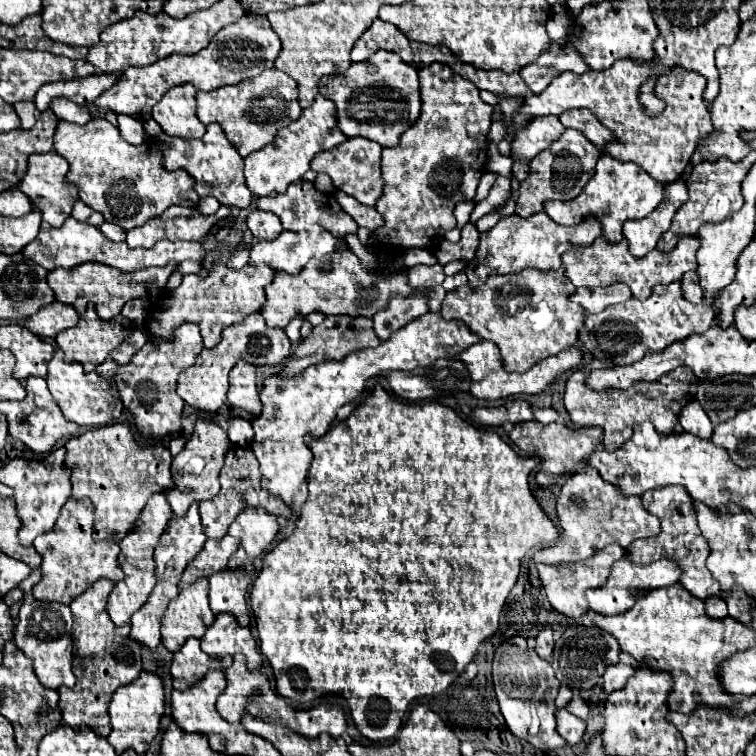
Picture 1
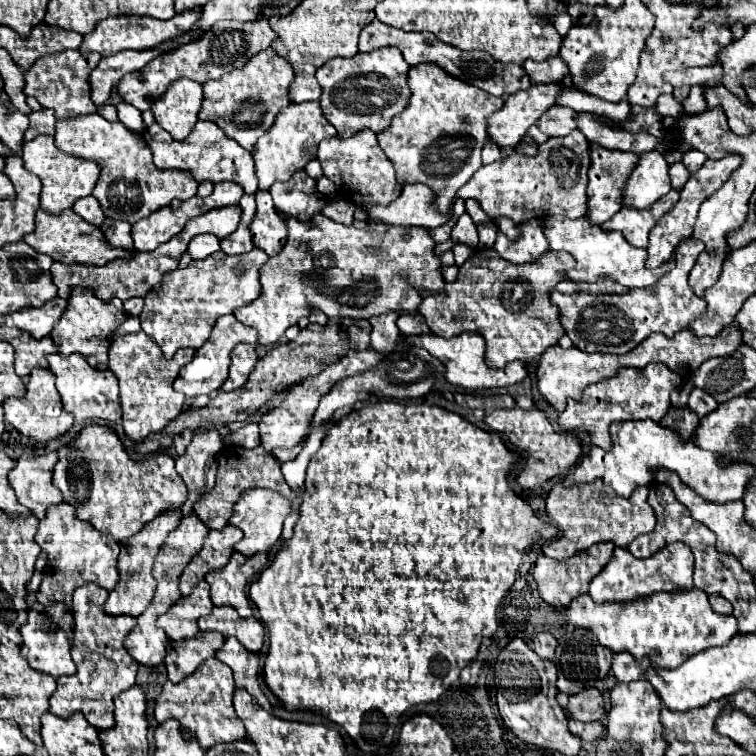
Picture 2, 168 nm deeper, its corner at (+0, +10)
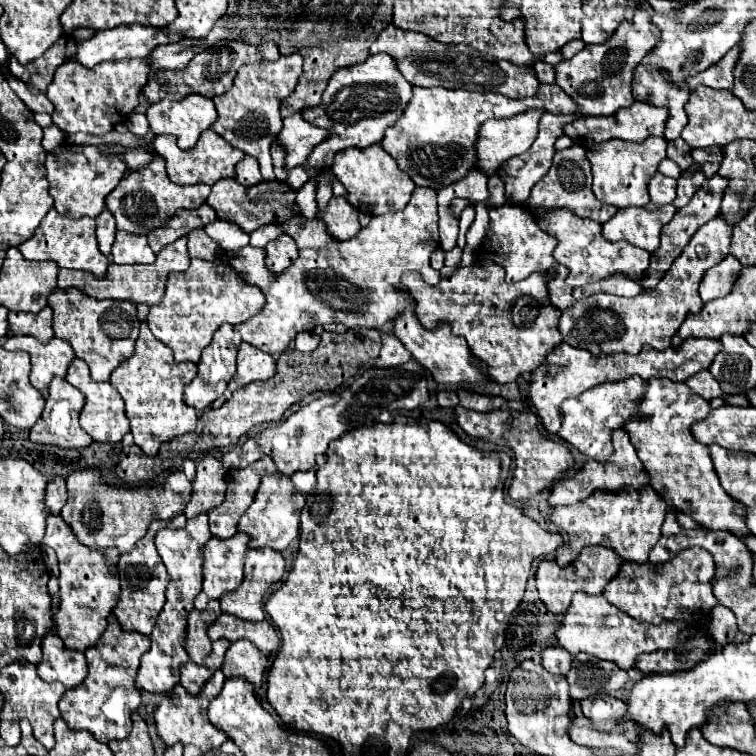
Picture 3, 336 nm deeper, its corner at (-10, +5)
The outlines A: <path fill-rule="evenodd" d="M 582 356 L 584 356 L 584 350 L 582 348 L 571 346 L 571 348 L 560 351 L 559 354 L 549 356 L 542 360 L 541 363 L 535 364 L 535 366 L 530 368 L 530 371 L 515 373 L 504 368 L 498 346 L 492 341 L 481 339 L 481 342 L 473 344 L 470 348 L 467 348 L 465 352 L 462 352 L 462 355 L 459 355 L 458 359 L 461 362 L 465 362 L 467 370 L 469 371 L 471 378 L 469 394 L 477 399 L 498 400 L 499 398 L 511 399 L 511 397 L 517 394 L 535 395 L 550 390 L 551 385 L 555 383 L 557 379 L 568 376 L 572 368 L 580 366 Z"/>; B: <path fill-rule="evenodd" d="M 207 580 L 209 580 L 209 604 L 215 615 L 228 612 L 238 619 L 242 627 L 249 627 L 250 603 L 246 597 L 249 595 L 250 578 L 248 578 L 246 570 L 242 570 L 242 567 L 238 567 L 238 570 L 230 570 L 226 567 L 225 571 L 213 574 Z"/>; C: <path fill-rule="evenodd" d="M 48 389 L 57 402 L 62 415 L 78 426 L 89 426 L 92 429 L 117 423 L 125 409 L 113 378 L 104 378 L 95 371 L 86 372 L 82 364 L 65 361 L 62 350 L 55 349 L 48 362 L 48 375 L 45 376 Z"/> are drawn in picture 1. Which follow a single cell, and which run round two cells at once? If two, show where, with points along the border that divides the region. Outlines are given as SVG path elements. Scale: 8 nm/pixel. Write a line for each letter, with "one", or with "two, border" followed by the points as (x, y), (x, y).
A: one
B: one
C: one

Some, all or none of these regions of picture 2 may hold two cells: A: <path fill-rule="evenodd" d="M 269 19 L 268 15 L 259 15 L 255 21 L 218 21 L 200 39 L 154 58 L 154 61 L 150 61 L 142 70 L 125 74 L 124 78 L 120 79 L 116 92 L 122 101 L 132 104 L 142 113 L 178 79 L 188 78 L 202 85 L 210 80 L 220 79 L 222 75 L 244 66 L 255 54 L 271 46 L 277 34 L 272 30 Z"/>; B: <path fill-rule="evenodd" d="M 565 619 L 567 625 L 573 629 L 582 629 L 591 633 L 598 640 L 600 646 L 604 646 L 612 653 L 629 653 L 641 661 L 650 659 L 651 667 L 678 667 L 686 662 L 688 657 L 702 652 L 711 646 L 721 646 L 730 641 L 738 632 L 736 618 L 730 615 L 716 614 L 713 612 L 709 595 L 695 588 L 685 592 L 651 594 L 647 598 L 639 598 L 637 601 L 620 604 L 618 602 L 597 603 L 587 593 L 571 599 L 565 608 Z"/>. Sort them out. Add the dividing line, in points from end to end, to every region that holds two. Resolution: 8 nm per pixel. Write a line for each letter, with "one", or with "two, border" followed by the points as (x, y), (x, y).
A: one
B: one

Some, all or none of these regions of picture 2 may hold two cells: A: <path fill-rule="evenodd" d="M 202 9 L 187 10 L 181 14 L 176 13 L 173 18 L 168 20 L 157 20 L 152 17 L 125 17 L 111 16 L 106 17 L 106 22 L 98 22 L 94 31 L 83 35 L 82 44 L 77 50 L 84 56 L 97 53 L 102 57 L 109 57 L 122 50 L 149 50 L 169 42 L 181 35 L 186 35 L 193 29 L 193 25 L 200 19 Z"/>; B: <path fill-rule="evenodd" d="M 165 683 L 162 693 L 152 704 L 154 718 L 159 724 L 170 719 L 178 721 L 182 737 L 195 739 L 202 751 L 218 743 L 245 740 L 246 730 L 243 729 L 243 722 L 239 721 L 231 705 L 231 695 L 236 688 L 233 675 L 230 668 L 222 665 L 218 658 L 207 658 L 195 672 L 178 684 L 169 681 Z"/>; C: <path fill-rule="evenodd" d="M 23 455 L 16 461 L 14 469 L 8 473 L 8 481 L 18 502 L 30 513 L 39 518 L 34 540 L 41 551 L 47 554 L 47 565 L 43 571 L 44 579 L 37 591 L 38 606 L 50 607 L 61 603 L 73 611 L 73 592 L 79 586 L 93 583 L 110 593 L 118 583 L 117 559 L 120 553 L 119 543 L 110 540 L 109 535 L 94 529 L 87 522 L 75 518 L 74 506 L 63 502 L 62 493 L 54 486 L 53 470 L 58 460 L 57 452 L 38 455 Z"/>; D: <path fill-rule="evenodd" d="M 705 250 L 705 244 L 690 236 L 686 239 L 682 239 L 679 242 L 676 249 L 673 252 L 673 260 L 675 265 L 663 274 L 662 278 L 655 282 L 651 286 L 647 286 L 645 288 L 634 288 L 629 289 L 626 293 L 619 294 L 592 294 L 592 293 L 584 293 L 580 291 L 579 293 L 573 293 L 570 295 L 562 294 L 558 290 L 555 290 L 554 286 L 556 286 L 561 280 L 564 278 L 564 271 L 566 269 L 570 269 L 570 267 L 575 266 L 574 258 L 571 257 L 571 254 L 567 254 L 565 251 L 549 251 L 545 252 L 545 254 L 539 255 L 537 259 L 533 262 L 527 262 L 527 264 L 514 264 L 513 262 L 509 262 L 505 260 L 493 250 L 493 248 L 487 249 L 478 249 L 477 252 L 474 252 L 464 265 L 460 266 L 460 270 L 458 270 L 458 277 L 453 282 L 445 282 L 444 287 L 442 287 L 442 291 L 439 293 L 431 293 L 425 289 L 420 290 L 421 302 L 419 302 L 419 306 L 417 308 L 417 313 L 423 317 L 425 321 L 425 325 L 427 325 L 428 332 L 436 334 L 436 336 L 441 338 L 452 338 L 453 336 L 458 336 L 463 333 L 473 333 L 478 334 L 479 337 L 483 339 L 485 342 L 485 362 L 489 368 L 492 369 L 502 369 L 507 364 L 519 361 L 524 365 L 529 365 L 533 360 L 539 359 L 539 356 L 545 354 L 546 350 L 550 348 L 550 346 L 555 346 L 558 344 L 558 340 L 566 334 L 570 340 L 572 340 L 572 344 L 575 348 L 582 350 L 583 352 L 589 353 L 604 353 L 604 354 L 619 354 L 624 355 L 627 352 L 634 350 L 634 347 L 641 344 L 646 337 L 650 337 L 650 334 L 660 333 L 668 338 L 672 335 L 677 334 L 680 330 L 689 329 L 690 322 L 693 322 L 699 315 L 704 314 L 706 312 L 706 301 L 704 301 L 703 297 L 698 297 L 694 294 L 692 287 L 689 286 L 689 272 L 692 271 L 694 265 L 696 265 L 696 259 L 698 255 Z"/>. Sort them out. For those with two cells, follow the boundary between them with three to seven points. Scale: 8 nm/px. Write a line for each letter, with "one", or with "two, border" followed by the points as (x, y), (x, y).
A: one
B: one
C: two, border (62, 502), (51, 505), (45, 511), (45, 515), (39, 520)
D: two, border (553, 288), (549, 292), (548, 297), (558, 310), (559, 323), (565, 333)

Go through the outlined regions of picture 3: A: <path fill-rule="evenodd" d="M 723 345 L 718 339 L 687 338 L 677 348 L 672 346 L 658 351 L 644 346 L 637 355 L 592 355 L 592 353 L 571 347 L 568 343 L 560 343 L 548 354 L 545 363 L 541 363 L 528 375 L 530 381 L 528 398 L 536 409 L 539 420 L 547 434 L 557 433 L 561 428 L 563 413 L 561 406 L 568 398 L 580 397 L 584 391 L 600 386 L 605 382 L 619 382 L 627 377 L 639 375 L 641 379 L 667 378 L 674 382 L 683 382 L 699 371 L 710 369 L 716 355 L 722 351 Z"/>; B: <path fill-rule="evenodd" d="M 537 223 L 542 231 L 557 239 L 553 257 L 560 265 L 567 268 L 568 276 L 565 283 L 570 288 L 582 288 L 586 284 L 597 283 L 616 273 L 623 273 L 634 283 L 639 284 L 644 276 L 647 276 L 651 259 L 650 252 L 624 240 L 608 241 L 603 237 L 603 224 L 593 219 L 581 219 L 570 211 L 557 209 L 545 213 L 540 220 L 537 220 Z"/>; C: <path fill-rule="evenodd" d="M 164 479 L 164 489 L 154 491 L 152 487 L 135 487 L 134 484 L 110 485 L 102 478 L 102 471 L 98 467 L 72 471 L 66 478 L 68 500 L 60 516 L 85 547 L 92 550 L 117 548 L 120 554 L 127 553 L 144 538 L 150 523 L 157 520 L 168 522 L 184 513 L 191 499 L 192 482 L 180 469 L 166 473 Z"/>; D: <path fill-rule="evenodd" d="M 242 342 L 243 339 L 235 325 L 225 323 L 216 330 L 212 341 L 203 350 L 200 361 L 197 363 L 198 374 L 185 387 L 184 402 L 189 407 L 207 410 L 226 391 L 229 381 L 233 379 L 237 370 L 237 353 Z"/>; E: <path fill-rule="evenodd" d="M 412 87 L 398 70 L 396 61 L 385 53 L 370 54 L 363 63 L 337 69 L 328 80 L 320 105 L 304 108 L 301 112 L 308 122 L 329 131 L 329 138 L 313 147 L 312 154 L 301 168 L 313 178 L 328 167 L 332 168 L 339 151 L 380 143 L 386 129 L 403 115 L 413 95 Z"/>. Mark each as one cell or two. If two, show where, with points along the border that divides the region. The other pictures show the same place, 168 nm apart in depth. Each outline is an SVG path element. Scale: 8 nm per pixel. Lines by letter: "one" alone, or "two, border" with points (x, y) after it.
A: one
B: one
C: one
D: one
E: one

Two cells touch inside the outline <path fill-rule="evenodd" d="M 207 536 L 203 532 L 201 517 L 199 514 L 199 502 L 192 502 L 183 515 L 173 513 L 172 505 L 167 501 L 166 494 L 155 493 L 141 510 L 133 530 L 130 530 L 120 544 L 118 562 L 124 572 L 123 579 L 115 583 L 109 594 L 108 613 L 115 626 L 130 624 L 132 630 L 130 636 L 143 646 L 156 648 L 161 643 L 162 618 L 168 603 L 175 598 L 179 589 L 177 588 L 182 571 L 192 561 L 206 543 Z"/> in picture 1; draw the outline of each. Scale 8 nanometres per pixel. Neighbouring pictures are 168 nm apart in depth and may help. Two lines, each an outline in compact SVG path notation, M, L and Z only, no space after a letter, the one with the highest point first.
M155 493L141 510L137 521L134 523L133 530L130 530L120 544L120 554L118 562L124 572L123 579L115 583L109 594L108 613L115 626L123 626L131 621L135 614L145 602L147 602L152 589L156 585L154 550L158 545L162 533L167 528L167 521L173 513L172 505L167 501L166 494Z
M192 502L183 515L171 513L167 521L167 528L162 533L158 545L156 545L153 556L155 560L156 585L150 593L147 602L135 612L129 624L132 626L130 636L143 646L156 648L161 643L162 618L168 603L175 598L179 589L177 588L182 571L192 561L206 543L207 536L203 532L201 517L199 514L199 502Z

